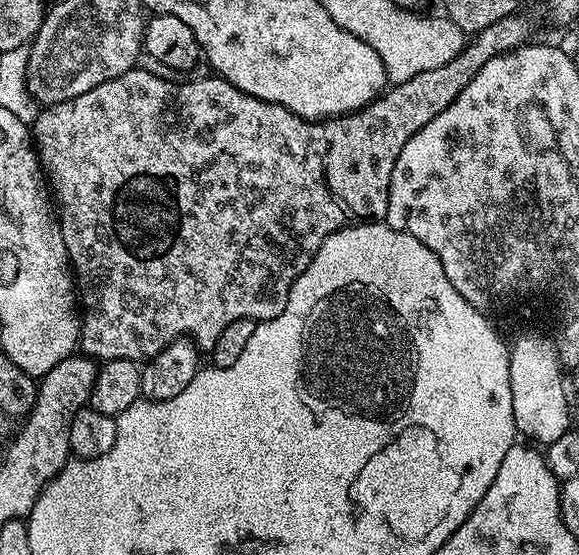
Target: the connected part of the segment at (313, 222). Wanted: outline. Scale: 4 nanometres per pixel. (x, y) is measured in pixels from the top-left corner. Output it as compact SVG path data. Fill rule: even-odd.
M521 16L504 17L499 19L499 23L491 23L491 27L476 34L461 54L451 59L451 63L443 63L443 67L435 67L435 71L419 71L415 79L407 79L407 83L386 88L380 97L356 113L344 113L342 117L331 117L323 121L305 121L299 115L287 111L287 107L255 99L216 75L201 77L198 81L168 81L157 73L148 73L142 67L128 69L115 79L107 79L107 83L99 83L99 87L91 87L91 91L83 91L83 95L75 95L75 99L42 108L31 124L31 140L51 190L52 200L59 210L63 243L67 247L75 289L79 294L80 352L101 363L115 359L144 363L159 355L163 347L180 337L194 341L198 350L212 351L215 339L219 339L219 335L223 335L223 330L235 323L235 319L251 319L258 323L275 319L279 311L287 307L287 295L291 291L293 280L303 275L315 251L319 251L321 244L331 234L347 225L385 221L391 171L395 167L395 159L399 159L399 151L403 151L405 144L420 129L427 127L427 123L431 123L439 111L443 111L457 98L459 91L463 91L463 87L475 79L483 63L502 57L504 53L510 53L530 40L529 21Z

